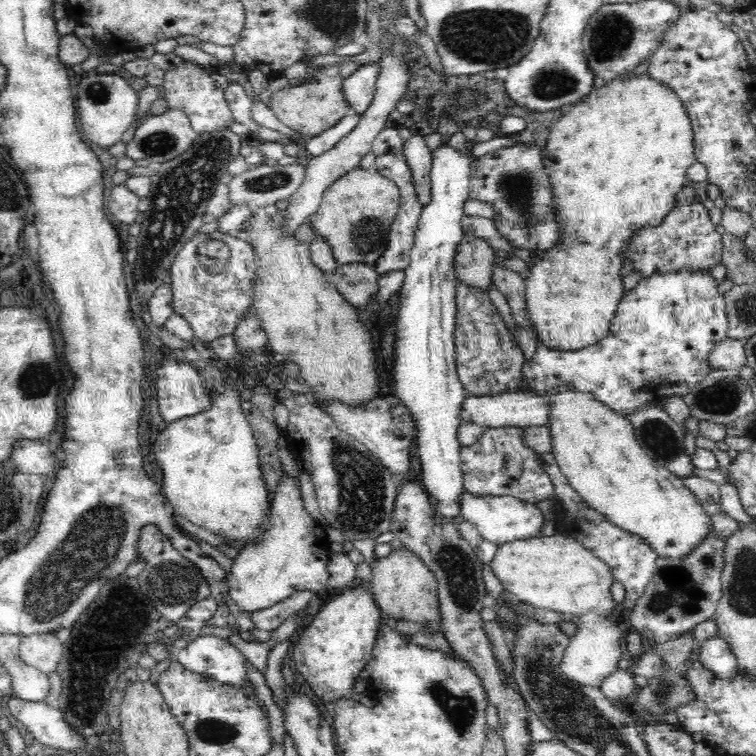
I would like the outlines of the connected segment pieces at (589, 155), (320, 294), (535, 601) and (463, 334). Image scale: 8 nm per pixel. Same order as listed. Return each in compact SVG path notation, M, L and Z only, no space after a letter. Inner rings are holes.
M642 74L628 80L612 79L612 84L589 91L584 98L578 100L578 104L570 112L558 115L557 122L551 126L545 142L547 145L544 154L548 157L545 165L552 190L556 190L556 202L560 202L560 218L564 218L564 230L568 230L568 246L560 246L560 250L552 250L552 254L541 255L539 261L530 269L529 275L525 278L526 309L530 315L530 323L534 327L538 346L570 352L596 344L609 333L616 308L624 296L625 282L620 274L624 262L620 262L620 258L616 256L616 250L620 250L620 242L625 246L625 242L638 227L648 226L649 223L657 225L673 207L682 202L680 192L686 182L688 167L695 161L695 130L687 110L684 110L682 99L675 93L674 87L668 86L660 79L654 79L653 76L648 78L646 74Z
M257 207L255 218L246 228L258 258L254 278L255 310L261 318L270 348L300 366L302 380L312 386L320 406L340 402L351 408L364 408L378 396L377 344L364 328L357 309L350 304L309 260L310 249L296 235L286 235L274 224L264 207Z
M557 533L555 536L538 536L502 543L489 564L497 580L500 581L501 588L504 588L512 601L524 603L531 608L542 608L542 610L552 610L577 617L587 614L588 610L608 612L608 615L617 613L617 603L610 593L610 586L615 582L612 569L590 550L580 545L580 542L567 535Z
M459 279L455 284L455 363L458 378L469 396L499 395L505 392L522 390L524 354L517 340L508 332L502 317L490 298L488 291L478 289Z

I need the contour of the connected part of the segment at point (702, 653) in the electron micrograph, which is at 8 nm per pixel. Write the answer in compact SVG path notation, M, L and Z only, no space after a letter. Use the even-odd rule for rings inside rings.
M722 636L712 637L697 645L700 662L722 679L732 678L738 673L737 658L728 641Z

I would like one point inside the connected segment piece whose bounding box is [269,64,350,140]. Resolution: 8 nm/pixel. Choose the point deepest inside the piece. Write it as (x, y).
(316, 105)

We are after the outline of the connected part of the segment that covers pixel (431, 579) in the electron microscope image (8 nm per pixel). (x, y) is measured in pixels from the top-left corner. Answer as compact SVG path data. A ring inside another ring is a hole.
M405 547L400 548L399 550L392 549L389 556L382 559L376 559L374 562L369 564L372 570L372 579L371 587L372 587L372 594L374 594L375 601L377 602L377 606L382 608L382 613L386 612L390 618L394 618L394 620L410 620L410 622L430 622L430 630L426 630L426 632L432 632L432 630L438 630L440 628L440 614L438 614L438 587L437 587L437 580L435 574L429 569L422 559L418 558L416 554L412 553L410 550L407 550Z

